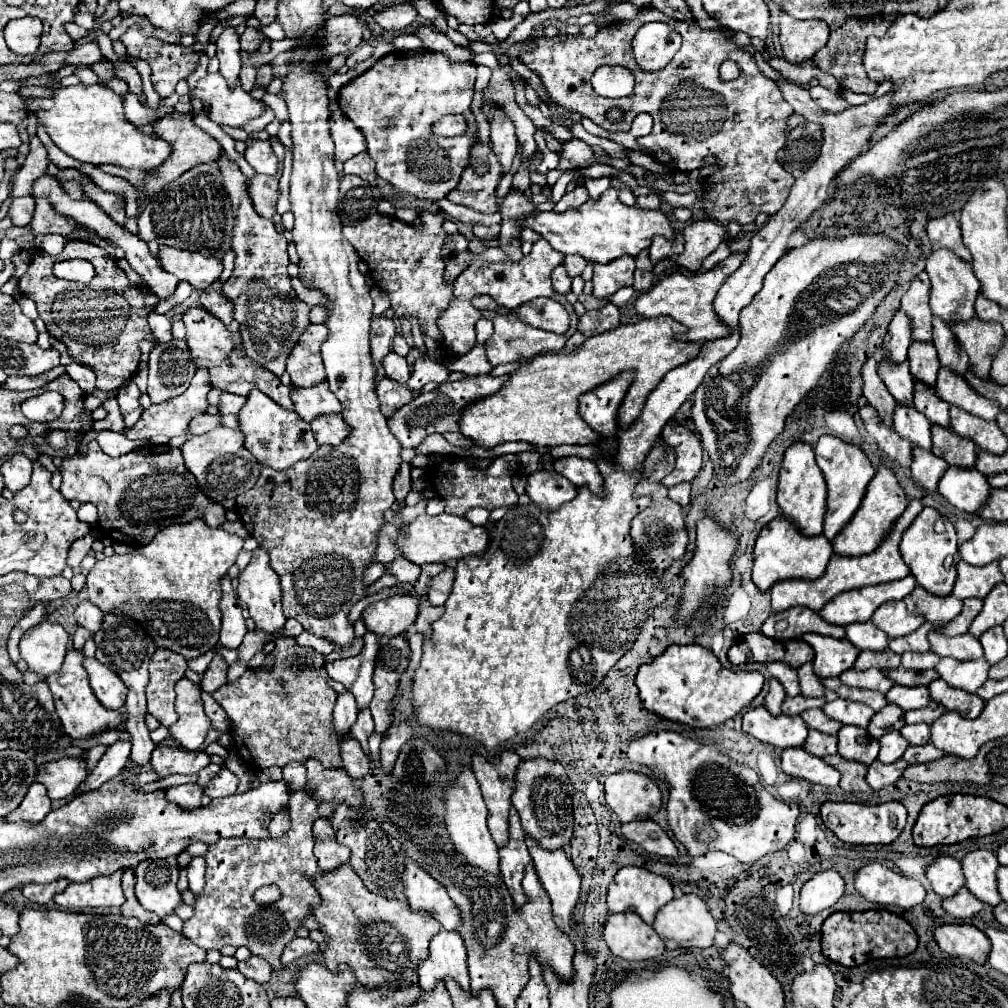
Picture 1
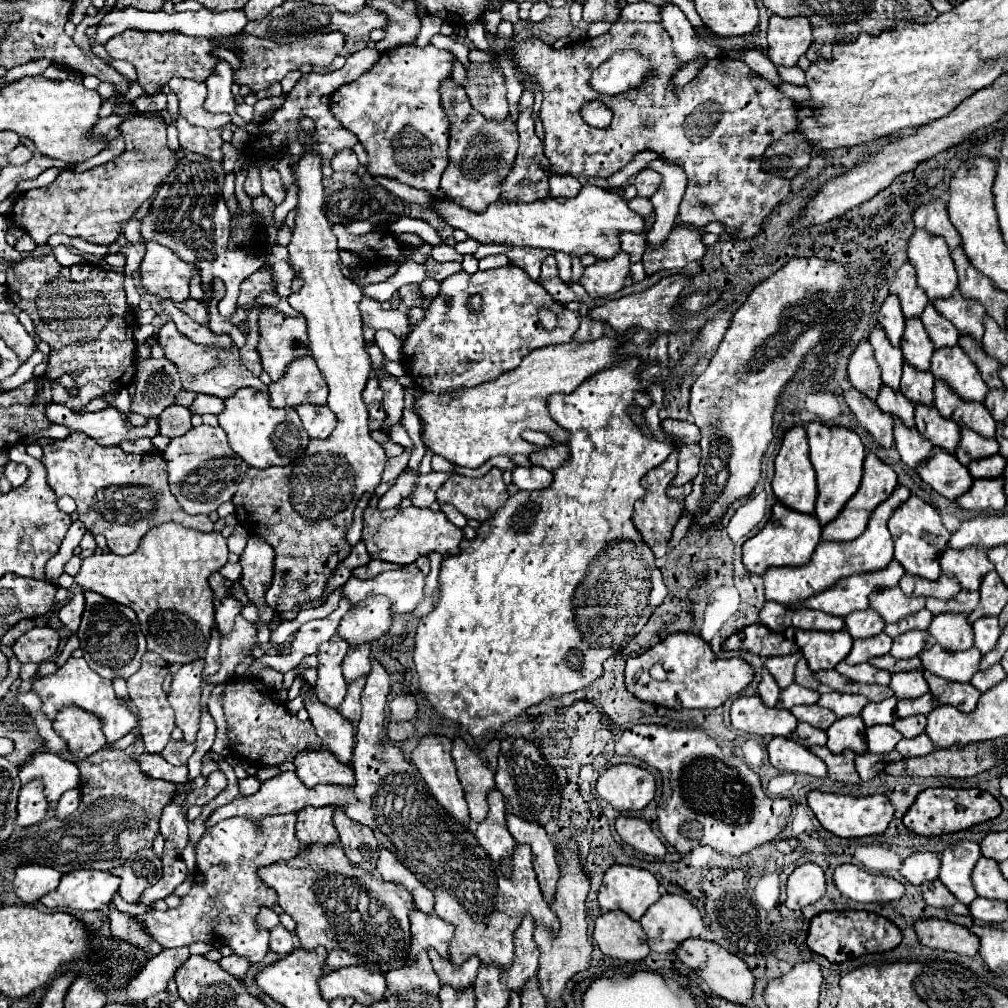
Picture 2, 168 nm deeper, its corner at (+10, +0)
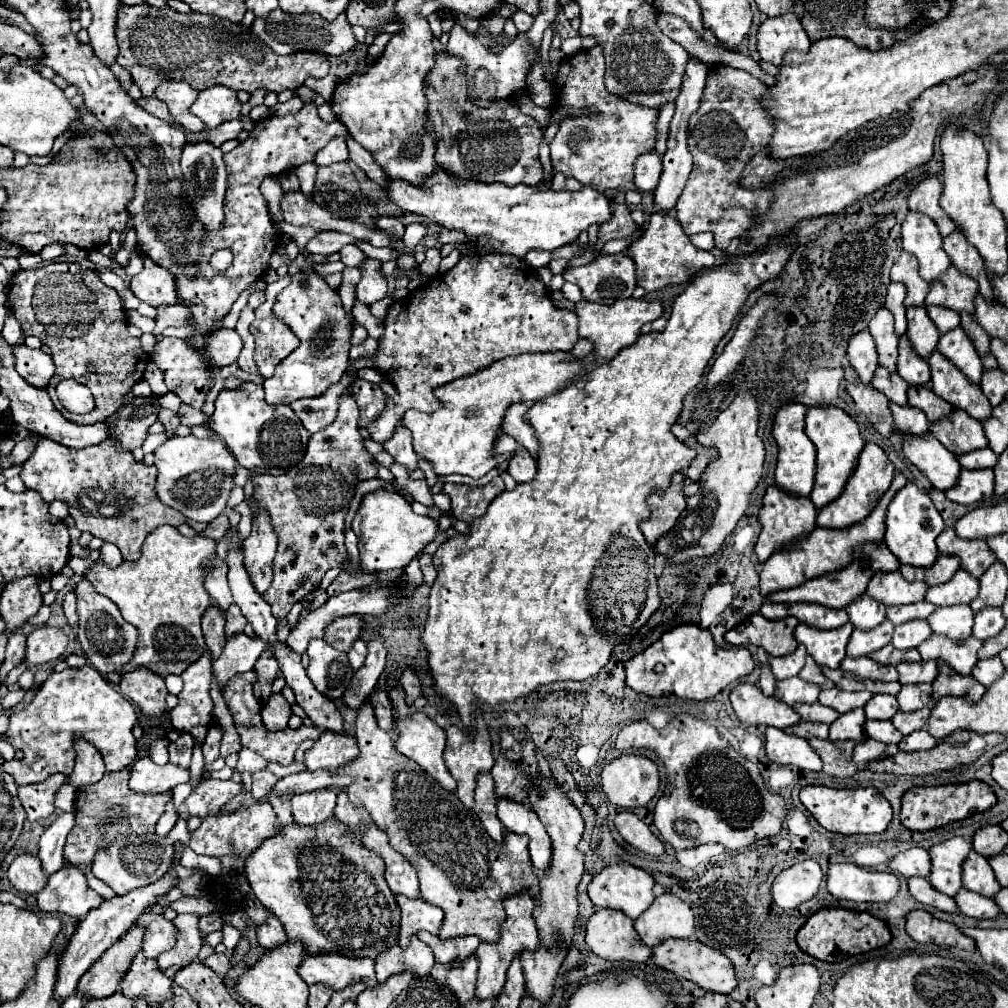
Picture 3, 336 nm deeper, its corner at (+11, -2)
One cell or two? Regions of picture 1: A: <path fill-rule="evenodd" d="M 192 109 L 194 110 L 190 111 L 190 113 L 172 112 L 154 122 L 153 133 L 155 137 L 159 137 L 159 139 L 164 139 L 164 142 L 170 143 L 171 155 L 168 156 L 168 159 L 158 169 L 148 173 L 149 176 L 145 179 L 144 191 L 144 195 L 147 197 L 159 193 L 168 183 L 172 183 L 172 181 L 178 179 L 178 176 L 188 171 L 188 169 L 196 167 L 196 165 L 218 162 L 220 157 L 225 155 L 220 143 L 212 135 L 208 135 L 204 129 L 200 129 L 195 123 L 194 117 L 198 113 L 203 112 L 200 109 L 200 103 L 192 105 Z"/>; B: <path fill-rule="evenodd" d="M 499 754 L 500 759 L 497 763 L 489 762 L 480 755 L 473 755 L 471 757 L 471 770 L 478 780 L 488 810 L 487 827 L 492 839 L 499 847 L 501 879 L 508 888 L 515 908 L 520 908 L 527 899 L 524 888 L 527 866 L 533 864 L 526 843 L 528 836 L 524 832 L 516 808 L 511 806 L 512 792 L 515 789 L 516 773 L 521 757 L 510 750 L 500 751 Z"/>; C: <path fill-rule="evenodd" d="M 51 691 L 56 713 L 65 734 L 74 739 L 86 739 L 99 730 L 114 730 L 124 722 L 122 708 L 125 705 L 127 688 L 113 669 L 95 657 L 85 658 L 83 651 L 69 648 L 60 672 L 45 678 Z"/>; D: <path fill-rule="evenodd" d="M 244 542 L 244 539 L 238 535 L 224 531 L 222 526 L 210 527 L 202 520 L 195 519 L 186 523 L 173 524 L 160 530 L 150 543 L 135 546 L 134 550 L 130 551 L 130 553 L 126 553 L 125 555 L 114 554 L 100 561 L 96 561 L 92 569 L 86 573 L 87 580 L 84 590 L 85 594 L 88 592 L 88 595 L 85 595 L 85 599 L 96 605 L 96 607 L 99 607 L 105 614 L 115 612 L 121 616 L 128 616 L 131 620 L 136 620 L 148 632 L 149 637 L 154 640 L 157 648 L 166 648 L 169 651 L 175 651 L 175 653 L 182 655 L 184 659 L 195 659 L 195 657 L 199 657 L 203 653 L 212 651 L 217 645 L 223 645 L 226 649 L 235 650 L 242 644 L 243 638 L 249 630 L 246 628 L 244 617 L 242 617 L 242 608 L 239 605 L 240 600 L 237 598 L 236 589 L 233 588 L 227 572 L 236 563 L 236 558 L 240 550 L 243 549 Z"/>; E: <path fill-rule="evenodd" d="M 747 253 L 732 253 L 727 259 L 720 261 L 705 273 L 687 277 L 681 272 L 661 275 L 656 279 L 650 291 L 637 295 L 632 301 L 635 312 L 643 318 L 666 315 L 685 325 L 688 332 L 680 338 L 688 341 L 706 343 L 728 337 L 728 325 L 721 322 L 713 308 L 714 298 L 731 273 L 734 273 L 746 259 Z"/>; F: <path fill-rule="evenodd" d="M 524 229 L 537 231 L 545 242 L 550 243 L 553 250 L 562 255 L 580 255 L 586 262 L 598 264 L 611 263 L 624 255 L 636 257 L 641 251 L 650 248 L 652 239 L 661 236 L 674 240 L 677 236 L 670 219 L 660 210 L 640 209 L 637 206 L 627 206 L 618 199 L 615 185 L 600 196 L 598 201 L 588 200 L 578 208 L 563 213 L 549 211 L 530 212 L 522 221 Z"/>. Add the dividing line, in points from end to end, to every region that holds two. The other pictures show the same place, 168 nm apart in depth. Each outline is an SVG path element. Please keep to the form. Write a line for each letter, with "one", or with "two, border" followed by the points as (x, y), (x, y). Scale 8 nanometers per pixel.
A: one
B: two, border (511, 806), (508, 812), (509, 839), (503, 847), (499, 848)
C: two, border (85, 658), (82, 665), (87, 673), (93, 694), (106, 708), (121, 710)
D: two, border (226, 573), (220, 579), (220, 644)
E: one
F: one

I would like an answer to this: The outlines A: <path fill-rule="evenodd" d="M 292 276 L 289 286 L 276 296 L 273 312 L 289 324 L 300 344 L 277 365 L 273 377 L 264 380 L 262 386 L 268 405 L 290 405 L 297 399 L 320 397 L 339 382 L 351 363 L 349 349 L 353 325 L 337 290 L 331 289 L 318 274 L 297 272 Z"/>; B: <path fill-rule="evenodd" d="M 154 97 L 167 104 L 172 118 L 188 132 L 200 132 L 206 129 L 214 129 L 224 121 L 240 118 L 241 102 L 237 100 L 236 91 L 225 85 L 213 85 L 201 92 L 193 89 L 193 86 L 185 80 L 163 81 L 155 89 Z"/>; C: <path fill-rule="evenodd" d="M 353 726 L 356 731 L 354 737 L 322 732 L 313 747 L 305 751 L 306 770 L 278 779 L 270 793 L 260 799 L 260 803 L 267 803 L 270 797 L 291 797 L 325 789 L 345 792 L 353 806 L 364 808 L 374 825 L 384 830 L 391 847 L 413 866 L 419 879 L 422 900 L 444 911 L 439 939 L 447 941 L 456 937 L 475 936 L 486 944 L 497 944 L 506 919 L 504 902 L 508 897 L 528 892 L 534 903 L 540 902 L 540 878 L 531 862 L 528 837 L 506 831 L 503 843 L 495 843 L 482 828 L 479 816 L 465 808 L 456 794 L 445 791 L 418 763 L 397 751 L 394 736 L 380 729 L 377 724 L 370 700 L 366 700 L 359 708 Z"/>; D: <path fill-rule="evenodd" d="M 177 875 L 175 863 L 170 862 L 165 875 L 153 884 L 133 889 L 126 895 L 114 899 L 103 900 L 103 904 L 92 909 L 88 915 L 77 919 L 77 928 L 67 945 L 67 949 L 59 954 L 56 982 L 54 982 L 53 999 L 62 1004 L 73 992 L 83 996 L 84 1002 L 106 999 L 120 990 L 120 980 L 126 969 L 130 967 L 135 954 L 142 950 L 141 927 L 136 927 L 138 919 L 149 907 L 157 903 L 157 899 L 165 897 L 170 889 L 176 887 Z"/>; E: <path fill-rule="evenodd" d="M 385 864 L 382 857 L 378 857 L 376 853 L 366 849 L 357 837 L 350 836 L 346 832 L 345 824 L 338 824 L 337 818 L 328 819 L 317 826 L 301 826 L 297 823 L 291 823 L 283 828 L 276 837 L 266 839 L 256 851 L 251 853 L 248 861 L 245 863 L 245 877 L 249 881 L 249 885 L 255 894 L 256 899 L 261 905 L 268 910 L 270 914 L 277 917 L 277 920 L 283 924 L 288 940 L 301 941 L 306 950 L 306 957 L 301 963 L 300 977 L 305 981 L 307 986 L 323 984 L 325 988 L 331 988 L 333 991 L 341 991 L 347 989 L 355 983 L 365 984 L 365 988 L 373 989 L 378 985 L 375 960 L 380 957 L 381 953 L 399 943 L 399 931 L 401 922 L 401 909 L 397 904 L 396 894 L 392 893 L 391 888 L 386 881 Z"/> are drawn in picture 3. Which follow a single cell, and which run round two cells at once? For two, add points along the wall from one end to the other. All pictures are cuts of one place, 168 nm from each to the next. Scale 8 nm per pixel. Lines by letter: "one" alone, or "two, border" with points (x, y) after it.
A: one
B: two, border (198, 92), (196, 99), (189, 109), (202, 120), (206, 128)
C: two, border (354, 737), (359, 751), (345, 766), (333, 773), (321, 769), (306, 770)
D: two, border (134, 924), (78, 979), (76, 991)
E: two, border (306, 954), (321, 955), (326, 952), (353, 958), (369, 957), (374, 960)

